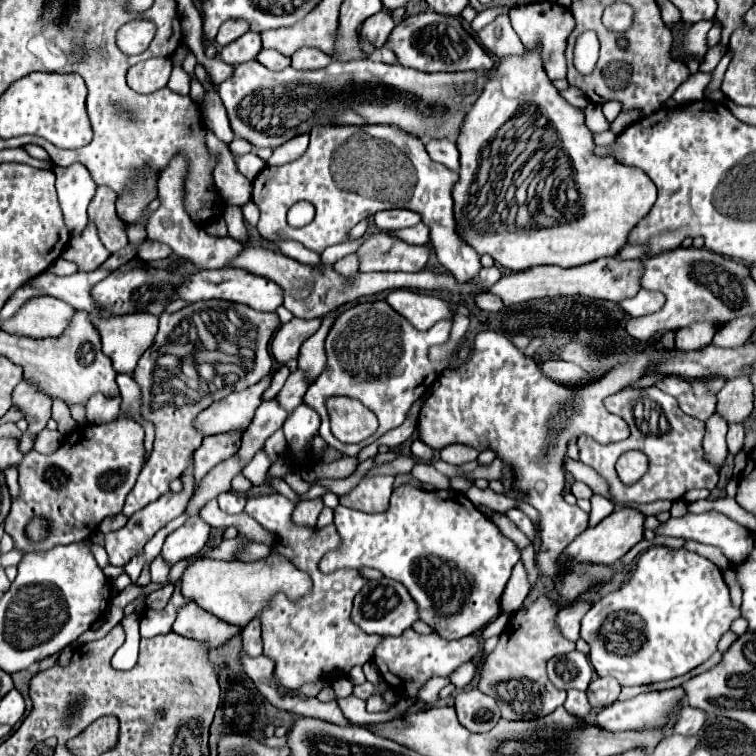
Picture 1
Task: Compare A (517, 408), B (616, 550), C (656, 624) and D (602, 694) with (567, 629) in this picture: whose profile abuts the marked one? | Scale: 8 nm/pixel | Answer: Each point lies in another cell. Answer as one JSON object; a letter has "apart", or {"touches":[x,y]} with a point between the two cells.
{"A":{"touches":[570,604]},"B":"apart","C":{"touches":[581,618]},"D":"apart"}

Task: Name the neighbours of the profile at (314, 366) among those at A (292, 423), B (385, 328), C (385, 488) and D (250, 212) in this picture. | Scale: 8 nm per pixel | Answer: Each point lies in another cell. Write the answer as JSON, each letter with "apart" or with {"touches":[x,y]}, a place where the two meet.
{"A":"apart","B":{"touches":[324,349]},"C":"apart","D":"apart"}

